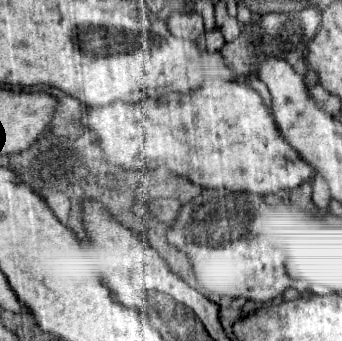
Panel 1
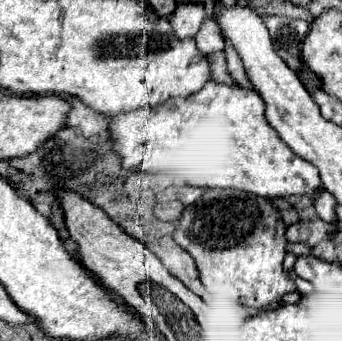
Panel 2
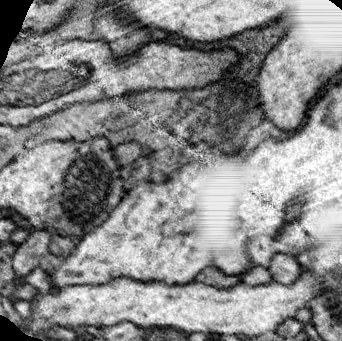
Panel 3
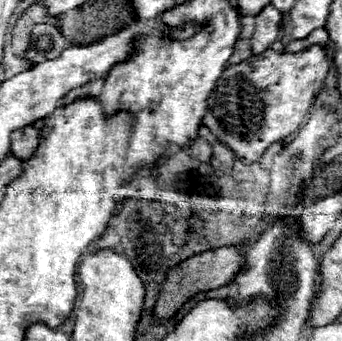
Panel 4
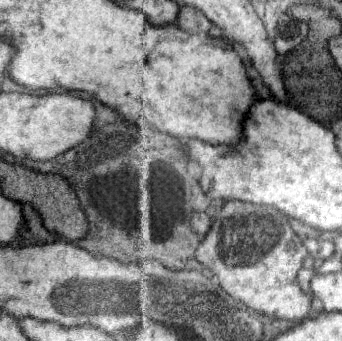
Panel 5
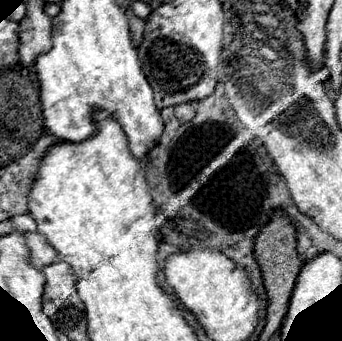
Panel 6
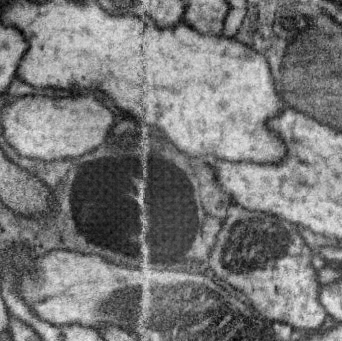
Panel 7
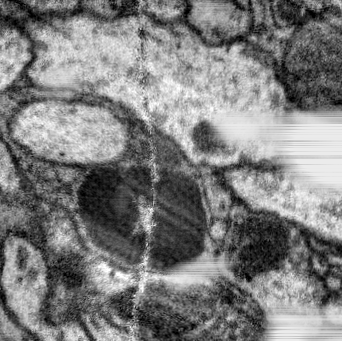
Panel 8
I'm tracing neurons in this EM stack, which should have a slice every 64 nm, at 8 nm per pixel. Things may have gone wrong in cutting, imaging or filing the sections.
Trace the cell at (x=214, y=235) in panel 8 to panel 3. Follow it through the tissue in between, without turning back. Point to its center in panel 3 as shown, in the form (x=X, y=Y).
(x=124, y=154)

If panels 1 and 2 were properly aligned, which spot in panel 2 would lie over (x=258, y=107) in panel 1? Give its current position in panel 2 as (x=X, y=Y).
(x=254, y=107)

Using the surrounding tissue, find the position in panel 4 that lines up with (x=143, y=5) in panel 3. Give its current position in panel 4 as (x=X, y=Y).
(x=274, y=299)

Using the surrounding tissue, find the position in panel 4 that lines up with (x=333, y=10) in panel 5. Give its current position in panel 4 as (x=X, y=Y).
(x=25, y=1)

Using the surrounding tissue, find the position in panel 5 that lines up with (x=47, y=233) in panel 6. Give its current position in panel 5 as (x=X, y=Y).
(x=206, y=37)

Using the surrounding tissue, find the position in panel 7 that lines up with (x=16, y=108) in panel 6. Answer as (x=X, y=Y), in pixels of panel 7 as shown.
(x=319, y=93)

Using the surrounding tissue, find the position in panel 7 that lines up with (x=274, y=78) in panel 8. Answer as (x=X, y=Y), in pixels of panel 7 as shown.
(x=275, y=83)

